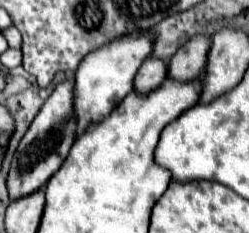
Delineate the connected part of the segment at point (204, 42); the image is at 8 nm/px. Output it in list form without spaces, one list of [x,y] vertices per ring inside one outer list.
[[[196,35],[194,39],[190,39],[168,61],[168,79],[194,81],[196,77],[200,77],[206,65],[208,49],[210,49],[210,37]]]

